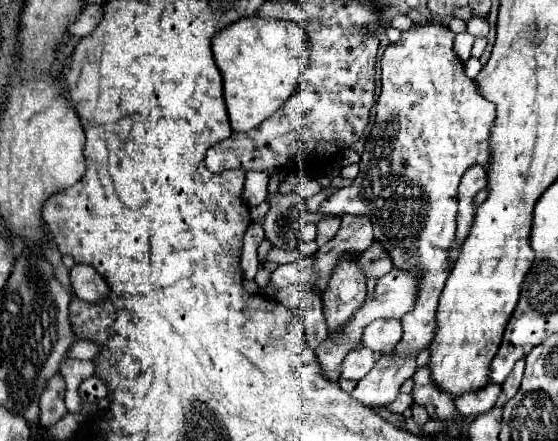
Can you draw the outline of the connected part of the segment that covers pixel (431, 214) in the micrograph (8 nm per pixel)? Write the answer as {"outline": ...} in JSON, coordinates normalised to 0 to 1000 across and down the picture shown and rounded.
{"outline":[[[785,50],[746,54],[738,73],[724,73],[713,100],[699,100],[685,127],[685,213],[674,231],[674,277],[667,286],[663,313],[642,367],[645,395],[624,422],[595,440],[577,467],[577,485],[652,485],[670,508],[670,544],[685,549],[695,580],[710,608],[756,608],[756,635],[749,658],[746,698],[720,721],[720,771],[706,789],[713,812],[695,821],[685,807],[670,834],[642,866],[631,889],[634,907],[645,907],[652,921],[692,925],[717,893],[724,862],[738,857],[746,844],[746,816],[724,816],[731,803],[749,803],[778,766],[781,748],[781,694],[796,639],[803,630],[803,567],[817,531],[817,481],[821,481],[821,417],[832,390],[853,372],[875,376],[882,358],[878,340],[878,295],[889,277],[885,236],[860,218],[853,186],[832,168],[832,145],[810,118],[814,73]]]}

